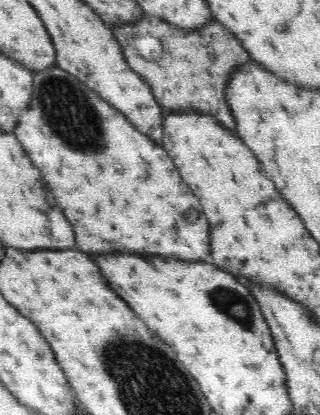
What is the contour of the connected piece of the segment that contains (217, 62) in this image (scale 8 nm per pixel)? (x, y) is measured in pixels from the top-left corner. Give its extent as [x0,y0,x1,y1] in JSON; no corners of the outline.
[113,16,251,134]

